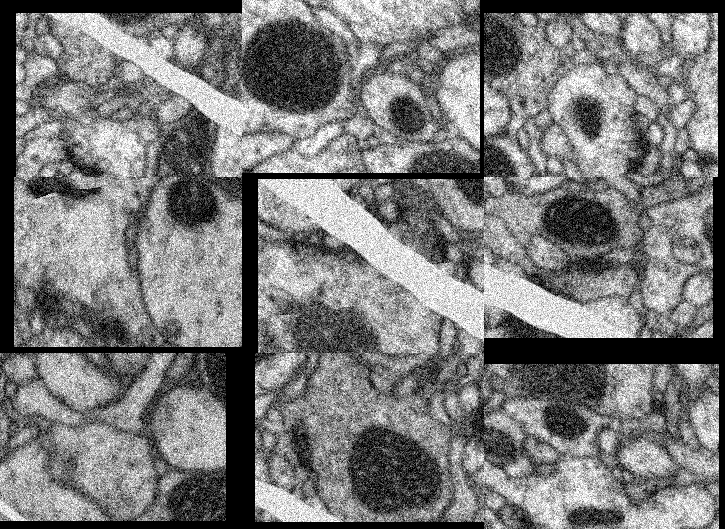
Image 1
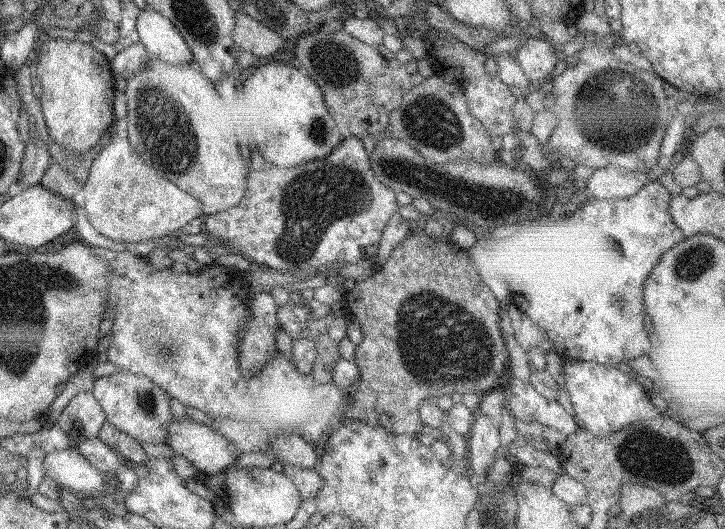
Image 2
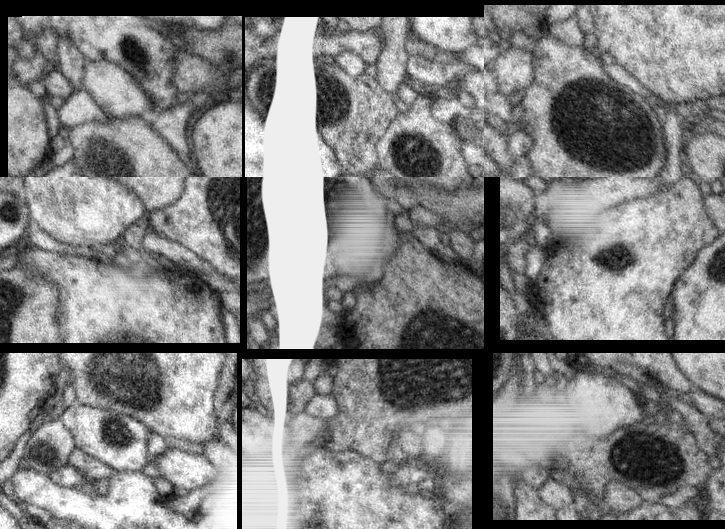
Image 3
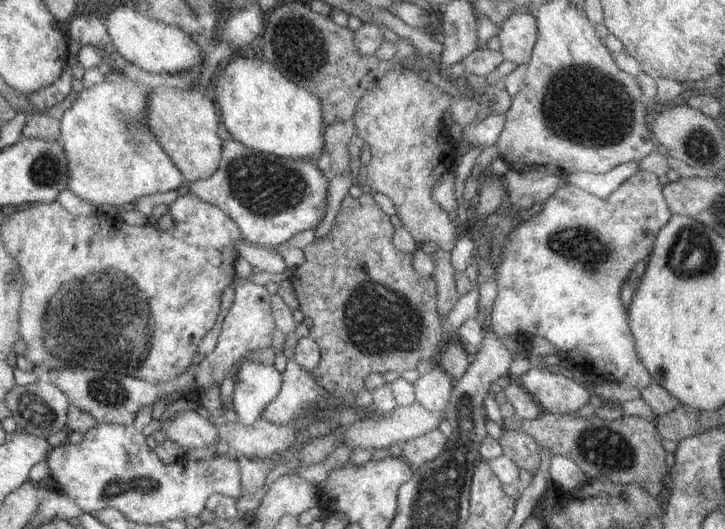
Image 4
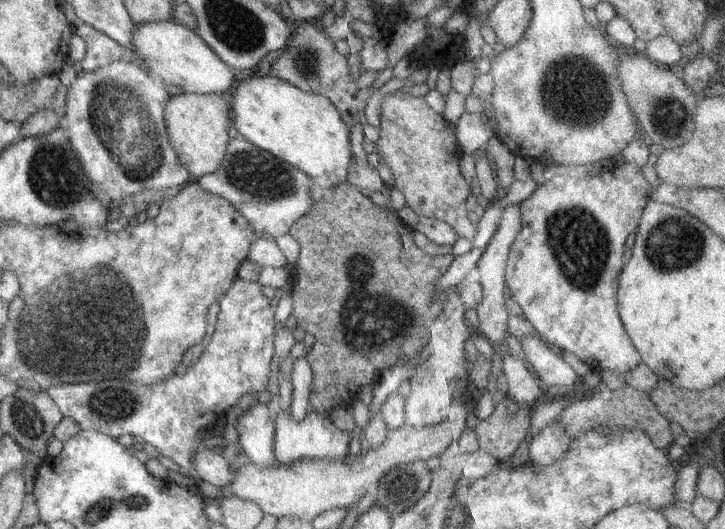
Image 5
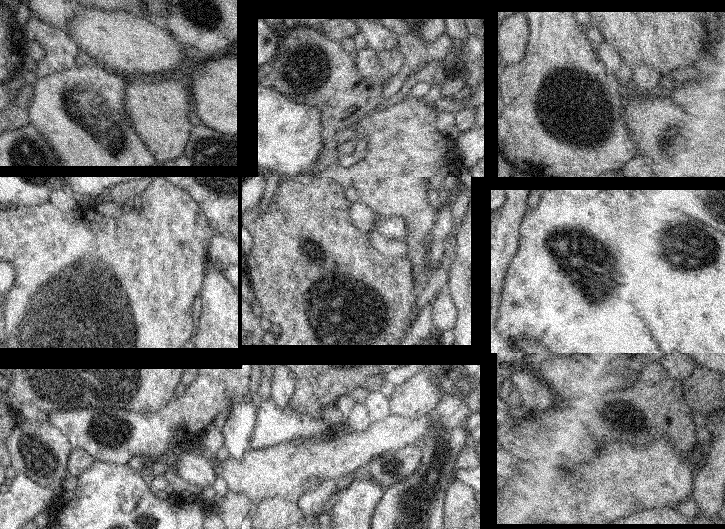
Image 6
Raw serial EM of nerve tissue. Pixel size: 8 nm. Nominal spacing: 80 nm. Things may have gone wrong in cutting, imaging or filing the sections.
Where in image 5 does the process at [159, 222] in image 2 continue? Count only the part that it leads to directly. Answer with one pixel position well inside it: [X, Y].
[116, 122]

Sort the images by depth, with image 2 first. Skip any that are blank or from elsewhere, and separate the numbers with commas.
2, 3, 1, 4, 6, 5

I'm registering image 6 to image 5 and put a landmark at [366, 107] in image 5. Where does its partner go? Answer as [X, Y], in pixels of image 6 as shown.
[362, 133]

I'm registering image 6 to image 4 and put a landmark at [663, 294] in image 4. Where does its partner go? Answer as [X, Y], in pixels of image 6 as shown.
[665, 282]

